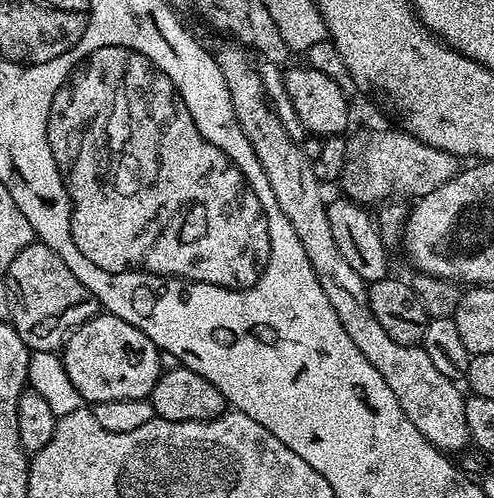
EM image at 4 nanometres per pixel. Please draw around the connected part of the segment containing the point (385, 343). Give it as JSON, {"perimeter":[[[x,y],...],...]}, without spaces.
{"perimeter":[[[236,43],[225,44],[229,45],[216,50],[215,56],[219,71],[223,71],[227,91],[231,95],[235,119],[243,135],[247,135],[247,143],[251,143],[251,151],[255,151],[267,175],[267,183],[271,183],[271,191],[275,191],[275,203],[279,203],[279,211],[283,211],[291,227],[295,227],[295,235],[299,235],[299,241],[307,251],[307,259],[311,259],[315,279],[319,279],[331,307],[335,307],[339,323],[343,323],[347,335],[351,335],[351,340],[355,342],[355,347],[363,351],[367,363],[371,363],[371,367],[375,367],[375,371],[379,371],[379,375],[387,379],[387,387],[395,391],[395,399],[399,399],[399,407],[407,411],[407,419],[411,419],[411,423],[419,427],[421,434],[442,453],[460,454],[471,441],[465,414],[466,394],[457,390],[460,389],[458,382],[441,374],[435,363],[427,359],[427,351],[420,345],[395,343],[391,335],[387,335],[387,331],[379,327],[379,319],[375,319],[371,311],[369,285],[359,279],[359,274],[347,264],[347,259],[343,259],[335,238],[331,236],[331,223],[327,223],[325,210],[327,197],[321,194],[323,185],[315,175],[310,154],[305,154],[293,142],[288,127],[269,106],[269,101],[265,98],[265,85],[261,82],[252,59],[248,57],[250,54]]]}

